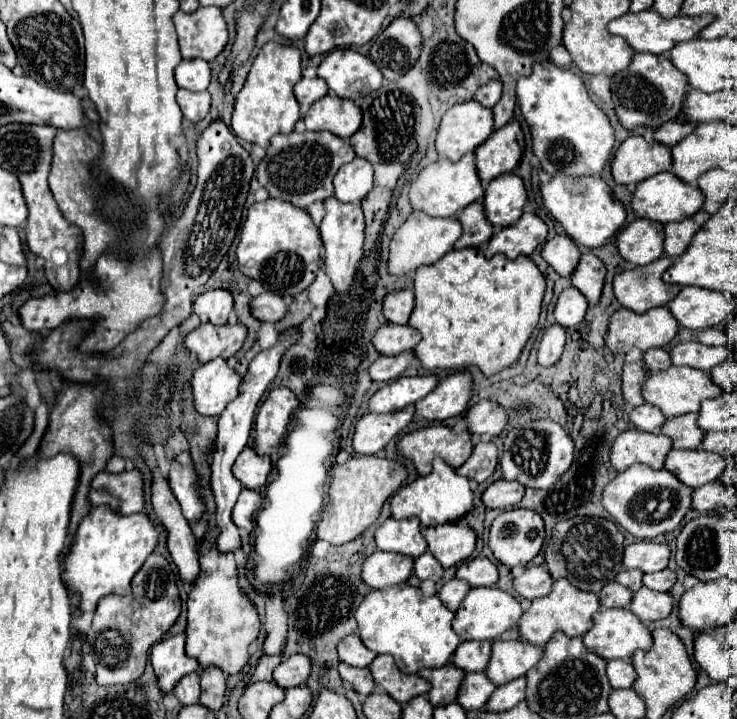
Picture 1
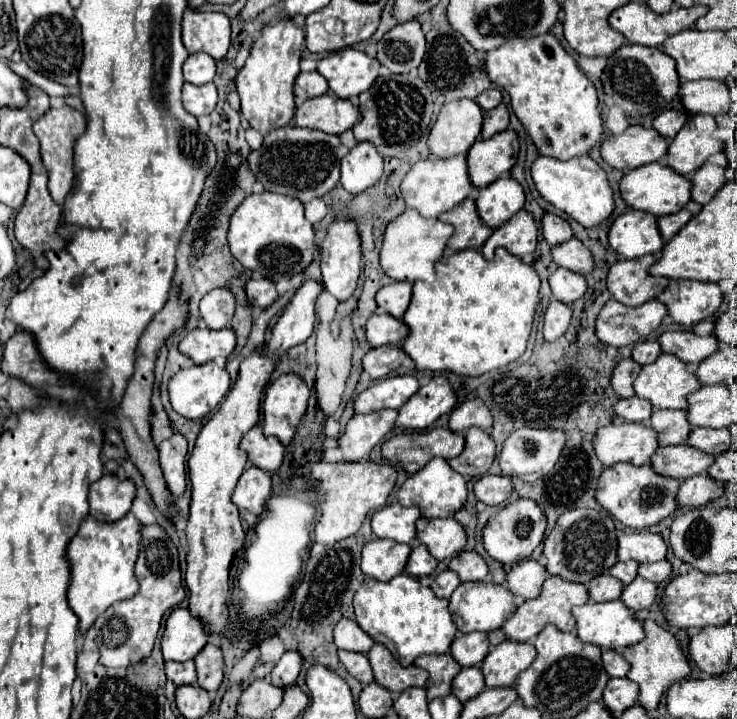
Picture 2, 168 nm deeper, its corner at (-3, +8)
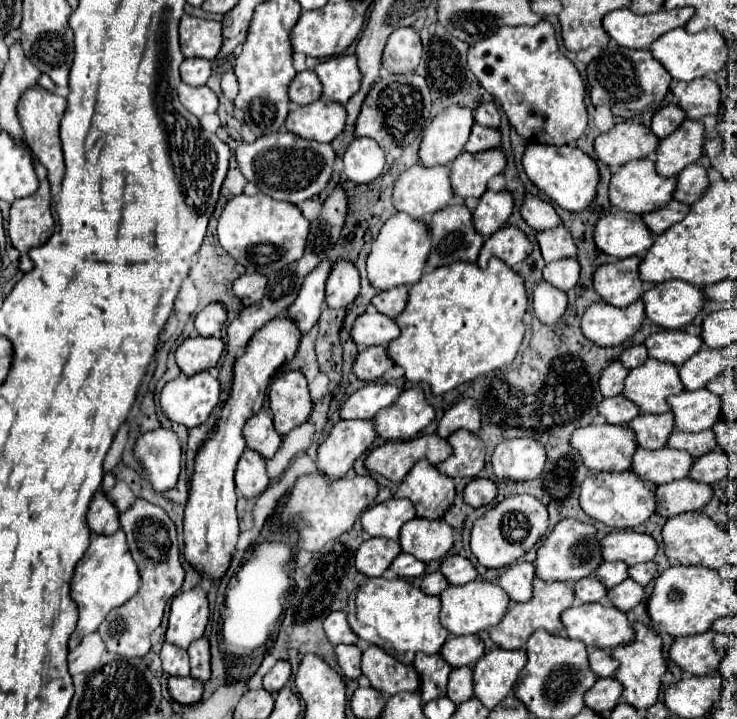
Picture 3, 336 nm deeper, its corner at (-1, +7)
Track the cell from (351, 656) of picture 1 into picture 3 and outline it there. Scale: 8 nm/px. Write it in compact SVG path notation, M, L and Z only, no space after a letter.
M336 611L336 613L330 613L326 619L324 619L324 631L326 631L326 637L332 645L340 645L340 643L346 643L346 645L356 645L358 643L358 637L356 633L350 629L348 621L346 621L346 613L342 611Z

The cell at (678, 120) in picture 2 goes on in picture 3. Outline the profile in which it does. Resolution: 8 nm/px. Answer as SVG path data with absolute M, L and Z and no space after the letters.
M668 105L668 107L664 107L664 109L660 109L660 111L654 113L654 117L652 117L652 131L654 131L656 137L664 139L664 137L668 137L672 131L676 131L678 125L680 125L684 119L686 119L686 115L684 115L684 111L682 111L680 107Z

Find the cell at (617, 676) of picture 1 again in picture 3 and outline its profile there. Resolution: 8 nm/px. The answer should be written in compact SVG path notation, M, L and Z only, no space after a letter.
M590 649L590 669L598 677L614 677L618 669L618 661L612 659L612 655L602 649Z

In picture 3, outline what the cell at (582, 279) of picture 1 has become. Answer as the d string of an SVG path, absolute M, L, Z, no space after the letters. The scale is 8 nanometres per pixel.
M560 225L552 231L538 233L536 239L538 239L538 245L542 249L542 257L544 257L546 263L566 259L566 257L570 257L570 259L578 257L574 239L572 239L572 235L568 233L568 229L564 225Z

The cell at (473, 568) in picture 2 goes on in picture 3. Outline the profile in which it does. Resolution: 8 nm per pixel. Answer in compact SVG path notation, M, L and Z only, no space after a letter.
M446 555L440 565L440 571L444 573L450 585L464 585L478 577L476 567L470 563L470 559L462 555Z

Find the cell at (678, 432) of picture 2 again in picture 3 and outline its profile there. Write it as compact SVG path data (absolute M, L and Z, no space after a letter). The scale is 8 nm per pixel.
M662 413L662 415L638 415L634 421L628 423L628 427L636 433L636 441L644 449L660 449L668 443L672 431L674 431L674 415Z

